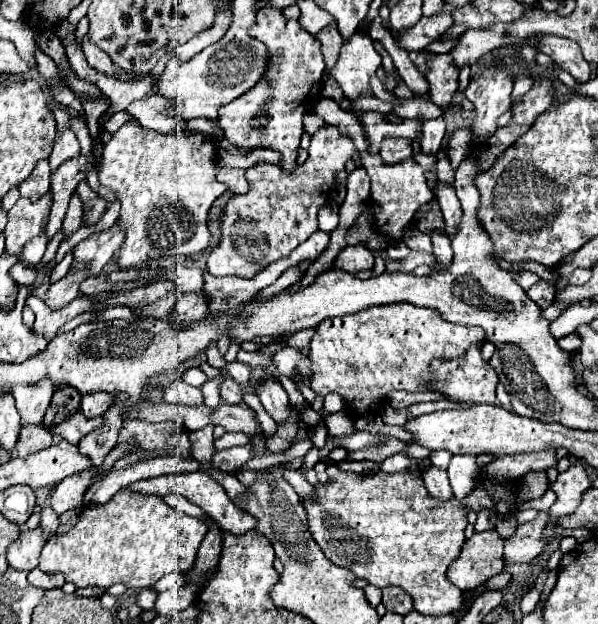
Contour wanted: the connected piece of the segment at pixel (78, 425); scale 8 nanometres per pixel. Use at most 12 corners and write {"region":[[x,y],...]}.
{"region":[[82,412],[50,428],[50,432],[78,444],[104,424],[102,416],[88,420]]}

